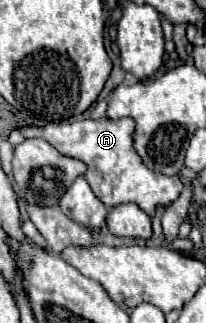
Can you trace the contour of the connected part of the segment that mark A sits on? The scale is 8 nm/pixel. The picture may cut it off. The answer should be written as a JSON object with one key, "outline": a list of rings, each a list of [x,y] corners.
{"outline":[[[86,118],[68,124],[46,124],[42,128],[28,126],[20,128],[20,132],[24,134],[24,138],[44,138],[60,154],[82,160],[88,166],[84,176],[92,192],[104,206],[114,208],[132,202],[144,208],[148,216],[154,216],[158,206],[168,206],[178,198],[182,184],[178,176],[164,176],[144,166],[144,162],[140,160],[140,156],[136,156],[136,150],[132,148],[132,128],[136,128],[136,122],[128,118],[118,118],[118,120]]]}

